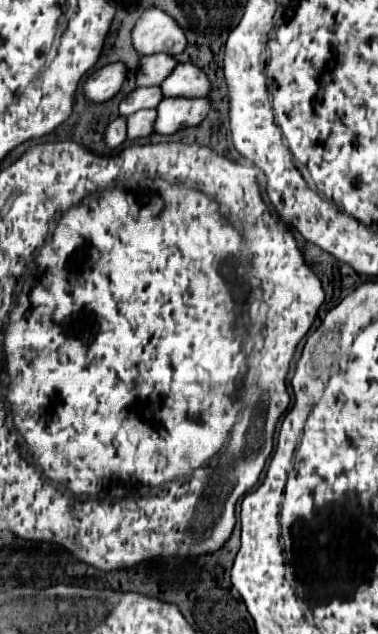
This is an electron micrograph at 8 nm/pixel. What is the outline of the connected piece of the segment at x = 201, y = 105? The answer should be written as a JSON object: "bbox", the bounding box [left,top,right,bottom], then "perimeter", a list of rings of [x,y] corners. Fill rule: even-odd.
{"bbox":[154,98,208,134],"perimeter":[[[164,98],[156,108],[154,132],[174,134],[186,126],[198,126],[208,114],[208,98],[184,100],[184,98]]]}

